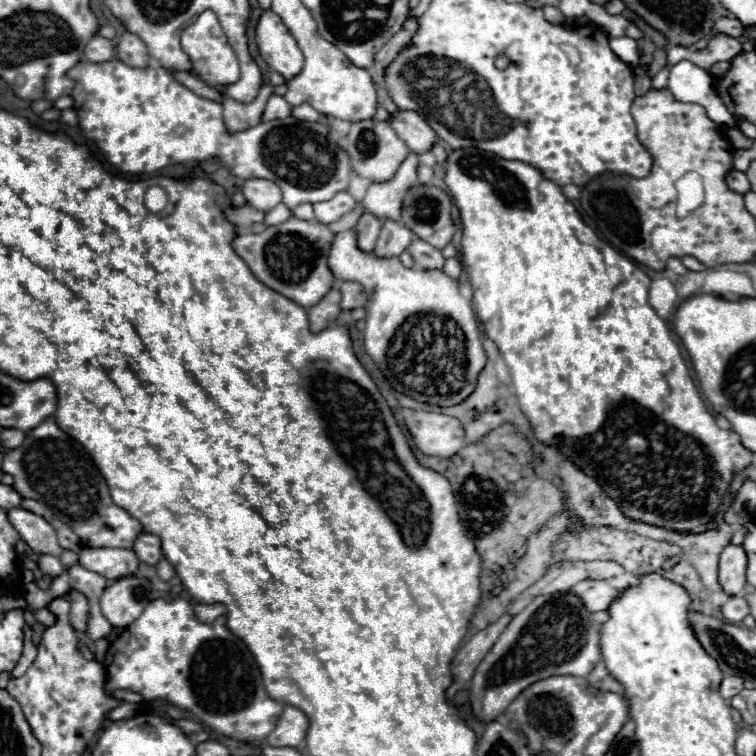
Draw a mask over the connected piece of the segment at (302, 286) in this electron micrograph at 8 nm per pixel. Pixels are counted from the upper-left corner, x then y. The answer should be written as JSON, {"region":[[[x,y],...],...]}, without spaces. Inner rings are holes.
{"region":[[[290,218],[284,224],[268,226],[260,234],[238,234],[234,250],[262,284],[284,294],[302,308],[310,308],[312,304],[318,304],[332,286],[336,286],[336,278],[328,268],[332,236],[334,232],[328,224]]]}

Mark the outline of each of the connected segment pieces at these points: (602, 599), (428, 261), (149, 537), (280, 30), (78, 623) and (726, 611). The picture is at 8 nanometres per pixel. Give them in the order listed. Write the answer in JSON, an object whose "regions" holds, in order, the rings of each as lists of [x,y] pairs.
{"regions":[[[[582,580],[570,588],[572,594],[580,596],[580,602],[588,612],[608,610],[612,600],[620,594],[620,588],[614,588],[608,580]]],[[[416,238],[410,244],[408,252],[412,254],[416,266],[420,266],[420,268],[442,268],[444,266],[442,252],[438,248],[432,248],[428,242],[424,242],[420,238]]],[[[142,532],[136,542],[134,542],[134,552],[136,556],[150,564],[150,566],[156,566],[162,558],[162,544],[160,544],[160,538],[154,536],[154,534],[148,534],[148,532]]],[[[266,10],[258,20],[256,44],[260,48],[260,56],[272,70],[282,74],[286,82],[302,72],[304,56],[292,34],[282,24],[280,16],[276,16],[272,10]]],[[[72,592],[72,608],[70,608],[70,624],[76,630],[86,630],[88,620],[88,600],[80,592]]],[[[730,596],[728,602],[722,606],[722,614],[728,622],[742,622],[748,614],[748,604],[744,596]]]]}

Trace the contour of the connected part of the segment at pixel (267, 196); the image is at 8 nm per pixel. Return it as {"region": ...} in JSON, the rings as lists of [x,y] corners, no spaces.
{"region":[[[260,178],[246,180],[242,194],[246,196],[252,208],[262,212],[272,210],[276,204],[282,202],[282,192],[278,184],[272,184],[272,180],[260,180]]]}

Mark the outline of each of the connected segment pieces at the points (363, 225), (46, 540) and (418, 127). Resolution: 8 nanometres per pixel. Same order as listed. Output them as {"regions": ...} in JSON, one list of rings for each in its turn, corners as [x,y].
{"regions":[[[[368,212],[362,214],[362,218],[358,220],[358,226],[356,226],[356,244],[362,252],[372,252],[374,250],[380,228],[382,228],[382,222],[376,216],[372,216]]],[[[12,508],[8,510],[8,520],[34,554],[60,556],[64,552],[64,548],[58,544],[56,530],[42,516],[24,508]]],[[[398,110],[398,114],[390,120],[390,126],[408,144],[408,148],[418,154],[428,152],[434,144],[440,142],[436,132],[432,132],[428,122],[418,112]]]]}

